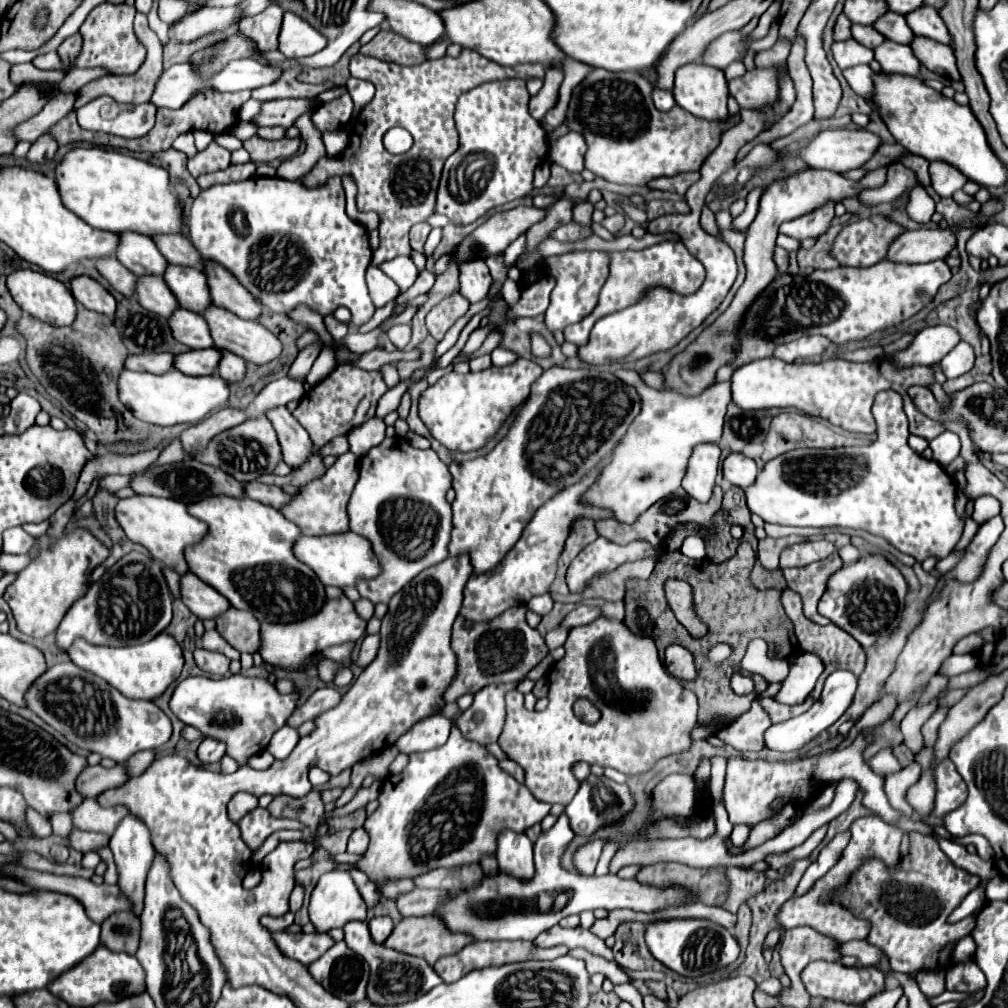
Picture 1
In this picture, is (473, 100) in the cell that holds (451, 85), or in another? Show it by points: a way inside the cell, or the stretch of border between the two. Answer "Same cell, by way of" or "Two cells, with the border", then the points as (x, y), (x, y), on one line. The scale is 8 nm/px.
Two cells, with the border (442, 174), (446, 159), (459, 147), (459, 133), (455, 126), (454, 115), (460, 95), (490, 81), (518, 77)

